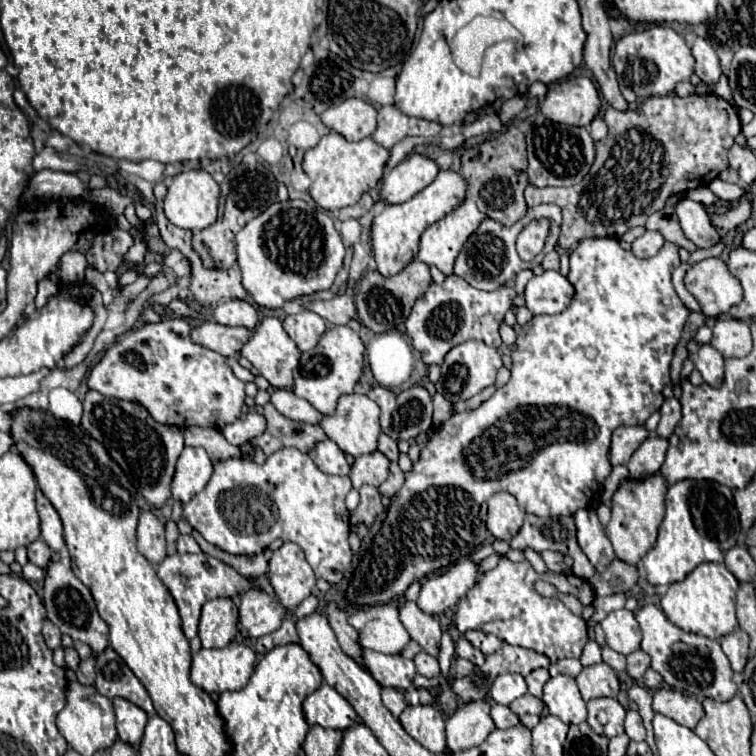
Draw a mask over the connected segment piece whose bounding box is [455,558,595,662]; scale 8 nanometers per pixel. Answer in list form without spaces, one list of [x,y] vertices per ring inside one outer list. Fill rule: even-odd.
[[[501,558],[499,564],[493,570],[487,570],[475,582],[475,586],[457,602],[457,614],[455,614],[457,630],[465,634],[465,630],[481,628],[485,632],[495,634],[495,630],[491,628],[491,620],[505,620],[505,622],[513,620],[513,624],[509,624],[509,634],[497,632],[497,636],[503,636],[503,640],[507,640],[509,644],[541,652],[549,656],[551,662],[557,662],[561,658],[579,658],[583,644],[587,642],[585,620],[575,616],[559,598],[541,596],[535,590],[537,580],[545,580],[553,584],[561,594],[573,594],[575,598],[579,598],[581,604],[591,604],[595,598],[591,586],[585,580],[569,576],[569,584],[567,584],[565,574],[553,574],[553,572],[537,574],[529,562],[517,564],[507,558]]]

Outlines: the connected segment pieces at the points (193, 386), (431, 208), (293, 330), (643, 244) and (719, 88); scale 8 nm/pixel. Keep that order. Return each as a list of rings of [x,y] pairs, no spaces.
[[[171,318],[171,320],[159,322],[159,324],[143,324],[141,328],[137,328],[137,330],[133,330],[133,332],[125,334],[125,338],[119,340],[117,344],[113,344],[113,348],[109,348],[109,350],[105,352],[105,356],[91,368],[89,380],[87,380],[89,388],[101,392],[103,396],[115,396],[115,398],[121,398],[121,400],[137,402],[137,404],[141,404],[141,406],[145,406],[145,408],[149,410],[149,414],[153,416],[155,422],[161,422],[161,424],[173,424],[173,426],[179,426],[179,428],[181,428],[181,426],[183,426],[183,428],[187,428],[187,426],[207,426],[207,428],[217,428],[217,430],[221,430],[225,424],[235,422],[235,420],[239,418],[241,410],[243,410],[243,404],[245,404],[245,382],[241,382],[239,378],[235,378],[235,374],[231,372],[231,368],[227,366],[227,362],[225,362],[223,356],[219,356],[217,352],[211,352],[211,350],[207,350],[207,348],[199,348],[199,344],[191,344],[189,332],[191,332],[191,326],[187,324],[185,318]]]
[[[439,170],[437,178],[427,188],[417,192],[411,200],[397,204],[397,206],[395,204],[387,206],[373,220],[373,230],[371,230],[373,256],[377,260],[377,270],[383,276],[393,276],[399,270],[403,270],[417,254],[419,238],[425,232],[425,228],[441,220],[449,212],[453,212],[465,200],[465,192],[467,192],[467,182],[455,170]]]
[[[301,310],[297,314],[289,314],[283,320],[283,328],[289,334],[289,338],[297,344],[297,348],[301,352],[307,352],[315,348],[315,344],[319,342],[319,336],[327,330],[327,324],[319,314],[311,310]]]
[[[647,230],[643,236],[639,236],[631,244],[631,248],[633,248],[633,254],[637,258],[651,258],[651,256],[655,256],[661,250],[663,244],[665,244],[665,240],[663,240],[663,236],[659,232],[649,232]]]
[[[724,74],[721,75],[713,93],[733,104],[733,95],[729,89],[728,79]]]

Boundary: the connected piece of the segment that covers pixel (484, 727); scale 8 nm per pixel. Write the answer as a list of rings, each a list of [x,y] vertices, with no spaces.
[[[487,700],[465,704],[447,720],[447,748],[451,752],[459,752],[479,746],[491,734],[491,730],[495,730],[491,704]]]

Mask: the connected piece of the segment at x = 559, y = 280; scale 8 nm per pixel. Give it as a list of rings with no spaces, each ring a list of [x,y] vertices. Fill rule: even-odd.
[[[549,270],[529,280],[523,296],[531,314],[559,314],[571,302],[573,288],[565,276]]]

